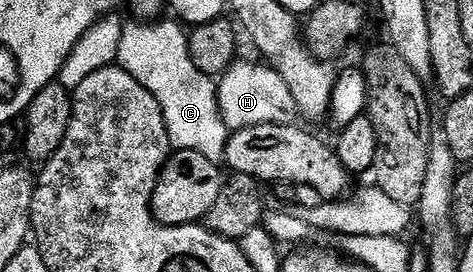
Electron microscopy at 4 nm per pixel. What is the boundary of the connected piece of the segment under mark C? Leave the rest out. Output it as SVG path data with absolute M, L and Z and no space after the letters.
M166 18L127 22L120 33L117 66L136 77L136 81L140 81L140 85L160 101L174 151L204 153L208 161L221 164L226 157L228 128L218 108L215 80L200 73L192 62L187 28L177 18Z

